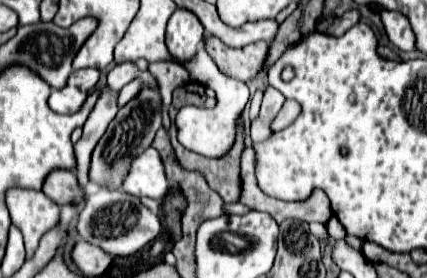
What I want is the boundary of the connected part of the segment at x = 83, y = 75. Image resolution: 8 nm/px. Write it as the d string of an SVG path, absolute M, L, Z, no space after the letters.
M78 69L78 71L72 71L68 85L76 85L84 91L92 91L98 85L98 79L100 79L98 69Z

